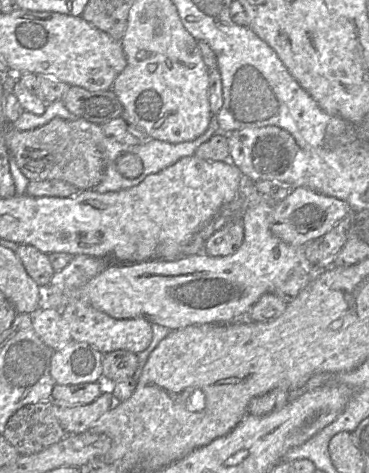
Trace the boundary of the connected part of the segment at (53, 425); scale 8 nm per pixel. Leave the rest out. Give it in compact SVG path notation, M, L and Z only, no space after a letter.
M51 400L27 404L8 420L2 436L19 455L31 455L58 443L66 436L54 414Z

